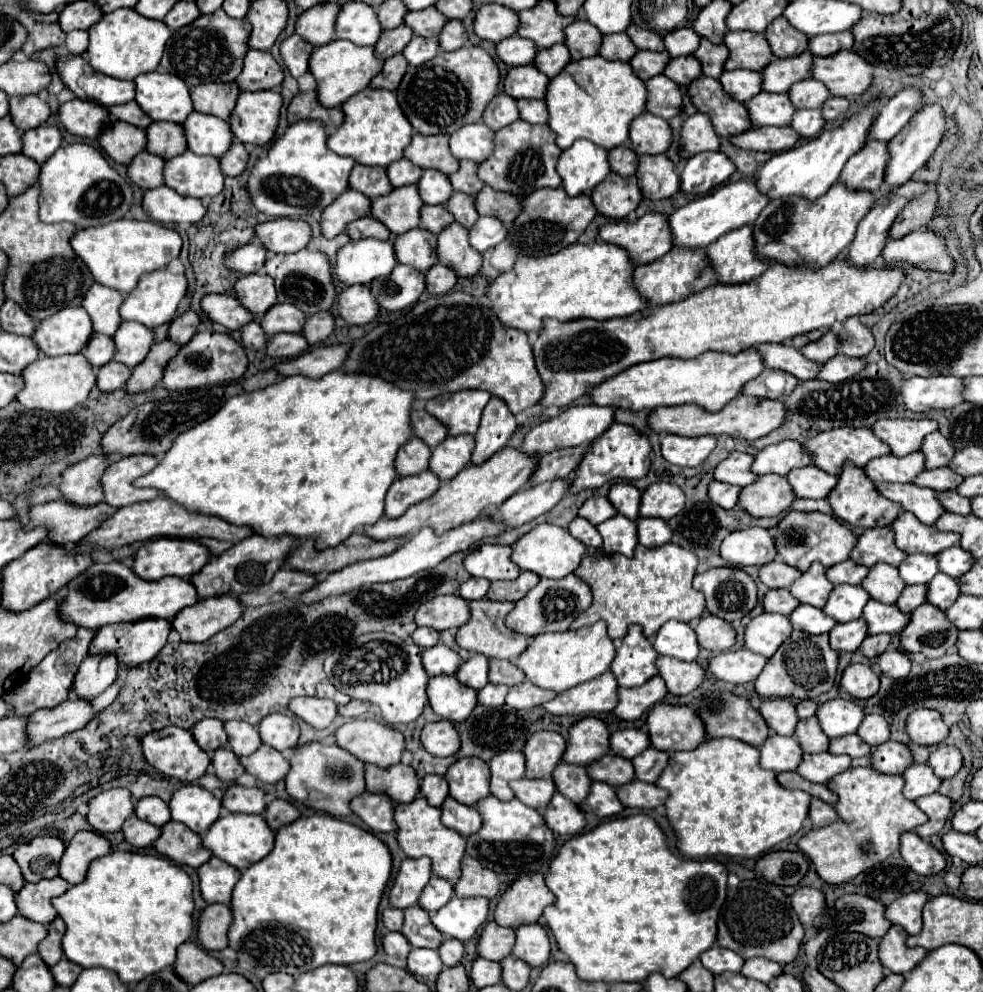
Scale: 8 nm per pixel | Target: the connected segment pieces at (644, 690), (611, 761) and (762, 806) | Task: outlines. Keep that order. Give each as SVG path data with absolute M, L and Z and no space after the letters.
M660 676L650 678L646 684L638 688L620 688L618 690L620 702L614 708L614 714L622 720L638 720L646 710L662 702L666 694L668 694L668 688Z
M606 754L600 760L588 766L588 774L592 780L606 782L610 786L624 786L634 780L634 766L630 760L614 754Z
M710 738L694 750L672 752L670 766L666 766L656 786L670 792L666 800L666 814L678 834L678 850L688 858L760 858L802 828L812 800L812 796L804 790L778 786L776 772L760 766L760 750L736 738Z

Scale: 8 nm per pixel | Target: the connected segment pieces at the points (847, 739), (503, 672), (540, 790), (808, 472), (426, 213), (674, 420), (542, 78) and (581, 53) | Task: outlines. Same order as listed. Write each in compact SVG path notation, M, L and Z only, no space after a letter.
M848 734L848 736L842 736L842 738L834 738L830 742L830 752L834 752L834 754L848 754L848 752L840 752L840 750L858 750L858 752L852 752L850 758L868 756L872 752L872 748L858 734Z
M490 660L490 682L516 686L524 682L524 672L510 660Z
M522 778L510 782L510 788L516 792L518 800L536 810L544 810L556 792L556 784L552 778L540 778L540 780Z
M810 464L806 468L796 468L788 474L788 480L798 498L826 498L836 486L838 476L832 476L818 466Z
M438 204L438 206L424 206L422 208L422 222L420 222L420 226L430 230L432 234L440 234L452 222L454 222L454 216L442 204Z
M738 394L724 406L720 412L706 412L698 410L698 406L664 406L656 408L648 416L648 428L658 434L678 434L678 436L720 436L728 434L732 438L744 438L744 440L758 440L772 430L776 430L782 424L782 418L786 414L786 406L782 406L780 400L762 400L762 398L750 398Z
M534 64L516 66L504 80L504 92L512 98L544 98L550 78L542 74Z
M576 20L566 30L566 46L572 54L572 60L596 56L602 44L602 32L592 26L588 20Z

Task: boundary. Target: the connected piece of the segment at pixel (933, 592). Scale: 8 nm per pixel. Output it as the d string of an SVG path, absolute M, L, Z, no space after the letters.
M942 572L936 574L934 580L928 584L928 602L942 610L948 610L958 596L960 596L960 584L956 582L956 578L948 574Z

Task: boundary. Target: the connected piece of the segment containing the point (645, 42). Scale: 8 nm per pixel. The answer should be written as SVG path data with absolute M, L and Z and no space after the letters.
M632 24L626 34L630 34L632 42L640 48L640 50L656 50L656 52L662 52L664 50L664 38L656 32L650 32L650 30L642 30L638 28L636 24Z

